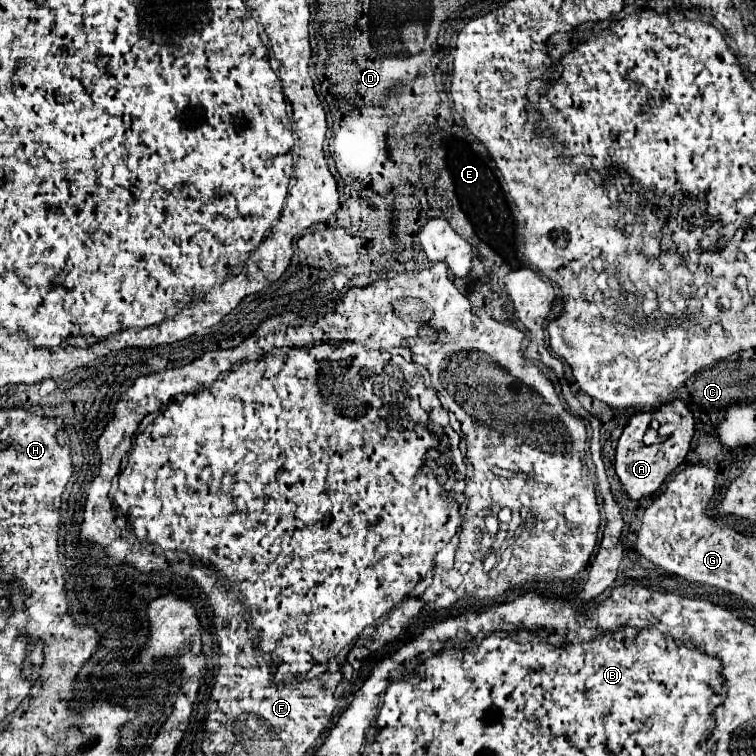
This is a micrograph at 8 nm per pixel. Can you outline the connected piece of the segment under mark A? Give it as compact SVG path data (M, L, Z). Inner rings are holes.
M674 401L652 413L638 413L630 419L630 423L624 427L624 431L618 439L614 467L616 467L616 475L620 477L626 493L632 501L652 495L664 483L664 479L684 461L684 457L690 449L692 435L694 435L694 417L688 411L688 407L684 405L684 401ZM652 419L656 419L660 423L660 433L666 437L666 441L646 445L644 435L650 427Z

